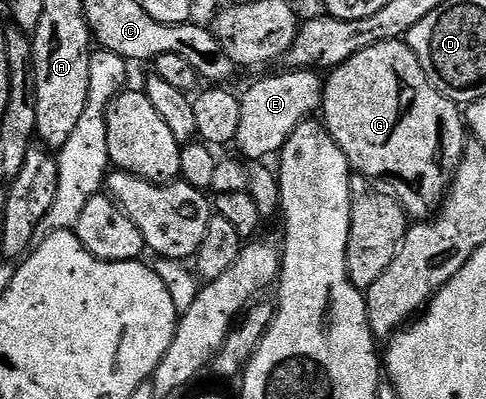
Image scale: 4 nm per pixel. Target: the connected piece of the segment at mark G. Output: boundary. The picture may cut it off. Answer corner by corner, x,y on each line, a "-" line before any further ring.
405,40
376,43
376,47
364,47
364,51
356,51
356,55
352,55
350,59
337,65
335,69
329,70
325,74
322,86
320,121
332,135
332,139
340,147
340,151
344,151
351,170
371,182
385,183
389,186
393,197
402,204
403,211
410,219
429,219
438,212
446,191
450,187
450,179
458,170
458,164
462,158
462,153
466,150
468,140
468,126
464,120
463,110
455,102
449,101
443,93
434,90
432,83
424,75
424,67
420,67
420,59
416,59
416,55
410,50
410,46

